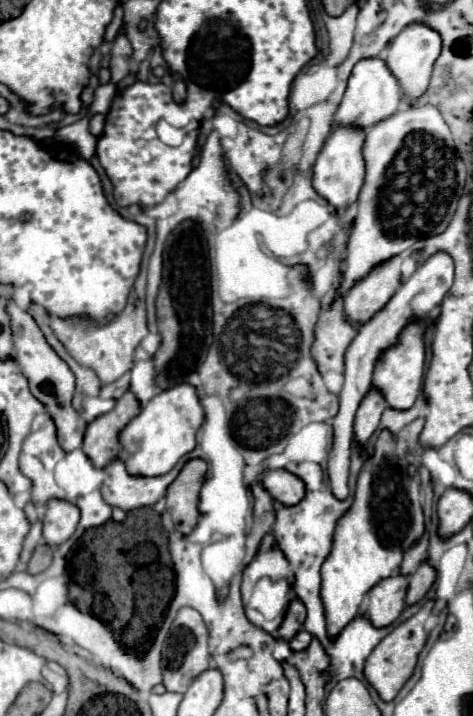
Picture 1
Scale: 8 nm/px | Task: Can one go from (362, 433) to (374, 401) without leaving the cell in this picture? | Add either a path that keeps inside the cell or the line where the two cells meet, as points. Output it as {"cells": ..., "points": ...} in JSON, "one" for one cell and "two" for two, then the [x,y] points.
{"cells":"one","points":[[362,417]]}

